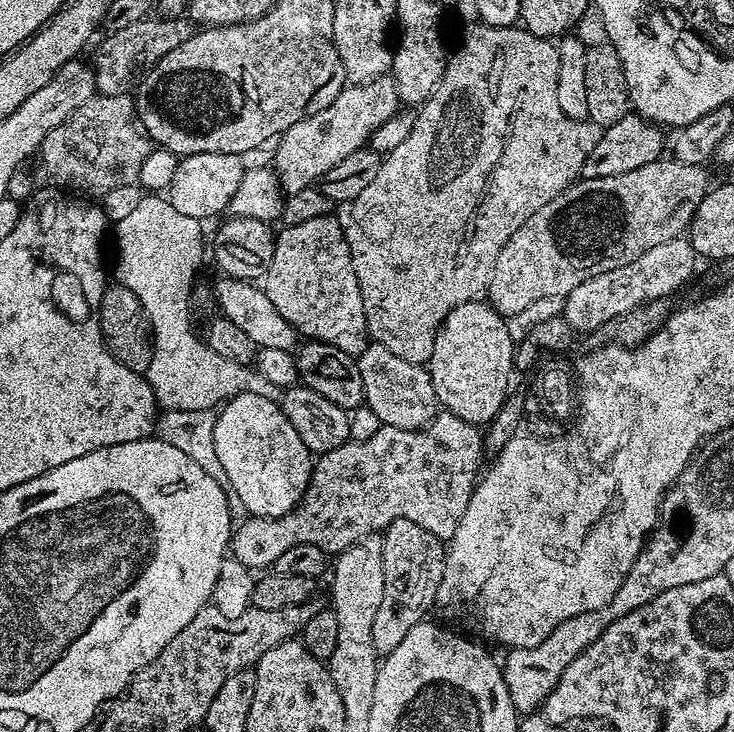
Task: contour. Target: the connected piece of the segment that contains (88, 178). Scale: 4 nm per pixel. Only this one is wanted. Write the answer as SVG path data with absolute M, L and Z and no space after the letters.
M94 94L46 134L40 144L38 160L57 180L57 185L69 184L84 192L103 194L114 186L122 186L139 177L142 162L146 162L154 145L136 119L133 97L124 95Z

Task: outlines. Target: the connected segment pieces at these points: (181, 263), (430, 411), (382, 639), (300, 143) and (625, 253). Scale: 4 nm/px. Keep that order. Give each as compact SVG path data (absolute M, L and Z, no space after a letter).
M160 194L145 195L126 214L126 218L115 221L116 252L120 257L116 260L116 272L119 283L125 284L142 302L148 323L152 326L152 361L146 373L148 385L154 390L157 405L164 410L202 410L215 409L223 405L225 400L234 398L243 392L262 394L265 401L279 401L282 390L262 378L255 367L245 366L239 360L233 360L216 352L203 339L196 337L192 329L192 320L188 317L188 299L192 296L192 279L196 276L196 267L204 256L204 240L200 237L201 221L186 218L186 214L178 214L171 202Z
M375 342L369 343L367 350L360 353L358 363L364 386L364 404L378 414L383 427L414 430L424 428L436 419L442 405L431 371L425 365L406 362L406 358L398 358L394 350Z
M398 518L390 522L383 533L384 545L382 546L382 558L384 559L384 589L382 590L382 602L378 606L378 614L374 614L374 646L377 653L387 654L414 630L427 616L428 611L433 611L438 594L438 586L442 586L442 574L444 573L444 557L446 555L445 541L439 540L426 526L418 526L410 518Z
M391 75L379 76L366 84L349 83L338 94L338 98L326 106L326 110L318 110L294 122L294 126L287 128L280 136L274 171L280 179L281 189L291 194L313 187L326 174L326 170L330 170L330 166L338 166L342 158L365 147L371 141L374 130L392 117L401 104L398 86Z
M661 158L626 173L577 179L538 214L530 214L502 246L488 284L487 303L510 318L538 298L565 298L582 282L634 262L662 242L683 237L709 190L708 170L702 164Z

